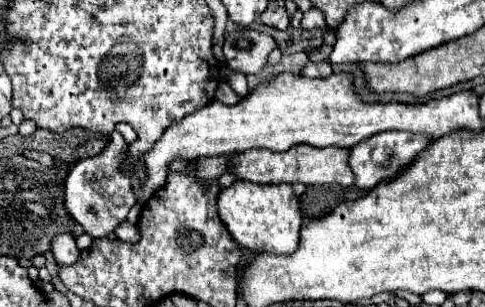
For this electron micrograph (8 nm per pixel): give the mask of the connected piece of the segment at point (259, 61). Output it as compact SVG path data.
M252 29L232 31L224 41L224 57L228 67L246 75L262 71L272 49L276 49L276 41L270 35Z

